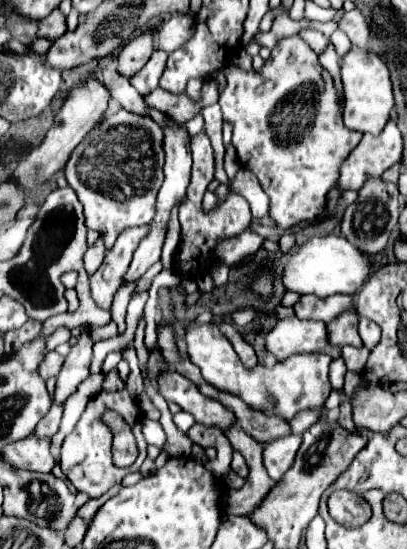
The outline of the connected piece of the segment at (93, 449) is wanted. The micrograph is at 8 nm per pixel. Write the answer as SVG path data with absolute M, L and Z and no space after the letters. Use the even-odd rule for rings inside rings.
M122 390L122 392L112 392L112 394L106 394L106 392L100 392L98 396L94 396L82 418L78 420L76 428L72 434L66 436L64 444L62 444L62 460L60 460L60 466L62 466L62 472L64 476L74 484L74 488L78 492L84 492L88 494L90 498L100 498L102 494L106 494L112 486L120 484L120 480L128 474L128 472L136 472L140 468L140 464L144 462L146 458L146 442L142 438L142 432L140 432L140 410L138 406L130 400L128 392ZM110 408L110 410L116 410L126 422L128 426L132 428L132 434L136 438L136 444L138 444L138 458L136 462L130 466L130 468L116 468L112 464L112 452L110 452L110 446L112 446L112 436L110 436L110 430L100 430L100 426L104 426L100 422L100 414Z

